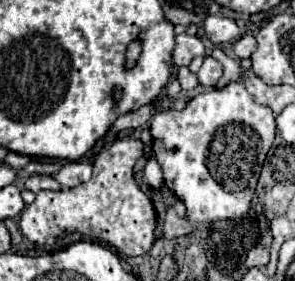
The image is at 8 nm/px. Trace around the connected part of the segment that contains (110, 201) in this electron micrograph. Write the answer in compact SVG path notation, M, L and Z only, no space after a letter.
M117 140L97 154L93 162L93 176L89 182L59 192L37 192L35 202L25 206L21 212L19 228L25 238L39 246L53 246L67 234L81 234L103 240L127 256L149 254L155 242L157 214L149 196L139 188L133 176L133 166L141 156L141 140Z

